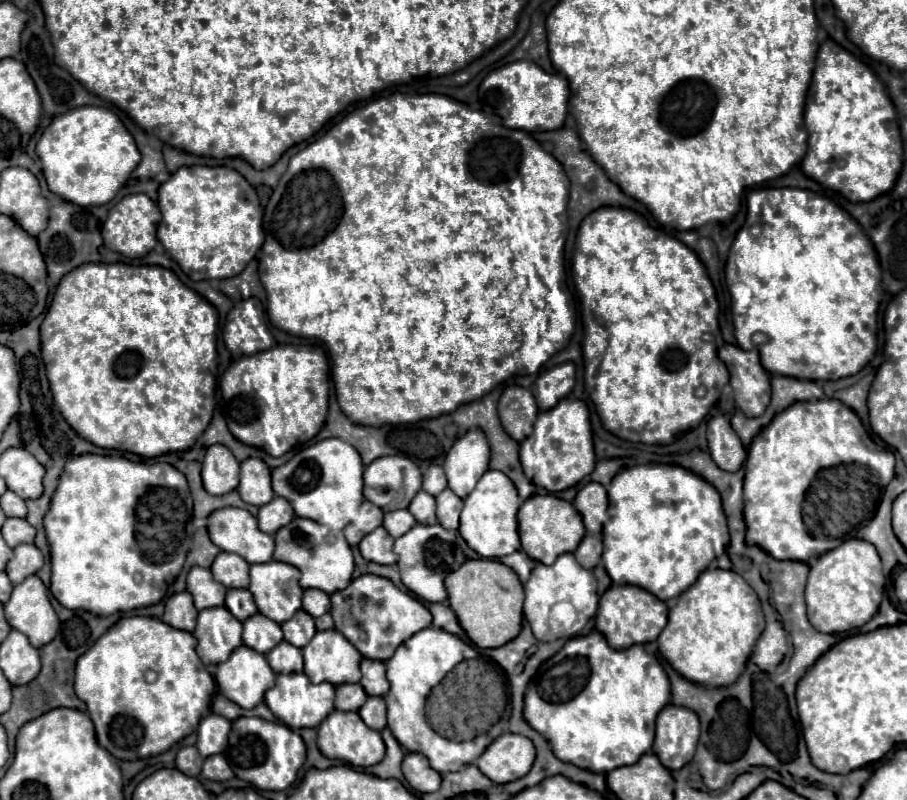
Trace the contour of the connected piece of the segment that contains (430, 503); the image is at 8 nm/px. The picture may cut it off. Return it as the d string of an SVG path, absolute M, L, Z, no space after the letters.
M419 491L411 505L409 505L409 511L411 515L417 519L417 523L423 523L423 525L435 525L437 523L437 515L435 515L435 497L431 497L429 493L423 493Z

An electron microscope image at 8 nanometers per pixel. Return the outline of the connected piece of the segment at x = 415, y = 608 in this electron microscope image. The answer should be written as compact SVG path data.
M361 575L353 579L349 587L335 591L331 595L331 615L335 629L341 631L363 657L377 661L387 661L407 637L431 625L431 613L421 601L379 575Z

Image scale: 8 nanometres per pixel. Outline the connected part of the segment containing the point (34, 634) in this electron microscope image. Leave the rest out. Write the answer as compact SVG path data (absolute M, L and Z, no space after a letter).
M37 575L13 587L11 599L5 603L5 617L7 623L25 633L37 649L47 645L59 631L59 617L49 603L47 587Z

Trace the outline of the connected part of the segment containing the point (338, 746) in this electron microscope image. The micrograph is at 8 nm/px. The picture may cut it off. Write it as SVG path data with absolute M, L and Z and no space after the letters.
M333 711L323 721L323 725L319 725L317 745L325 757L341 759L355 767L371 767L385 757L385 743L381 739L381 733L363 725L363 719L357 713L349 713L349 711Z

